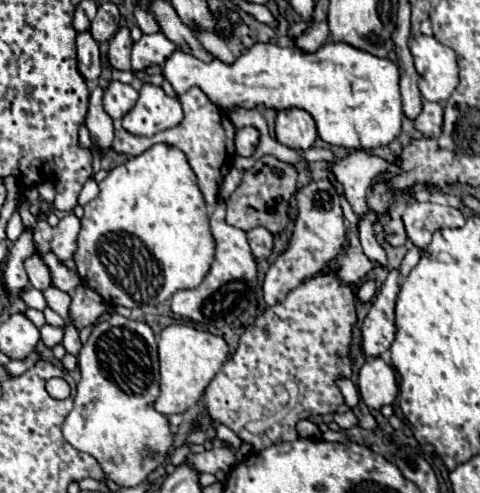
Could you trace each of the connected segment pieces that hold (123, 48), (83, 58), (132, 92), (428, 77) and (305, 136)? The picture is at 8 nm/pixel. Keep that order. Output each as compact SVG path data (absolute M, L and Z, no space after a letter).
M127 27L119 29L109 45L109 63L113 65L113 69L121 69L121 71L131 69L131 47L133 41L129 29Z
M91 33L77 35L77 63L79 71L85 81L97 81L101 75L101 61L99 61L99 45L91 37Z
M111 81L103 95L103 107L111 119L119 121L129 113L129 109L135 105L137 99L139 93L135 87L125 85L121 81Z
M427 35L411 37L409 49L419 73L421 95L427 101L445 103L459 83L455 51Z
M301 109L279 111L275 119L275 137L281 145L291 149L311 149L317 139L313 117Z

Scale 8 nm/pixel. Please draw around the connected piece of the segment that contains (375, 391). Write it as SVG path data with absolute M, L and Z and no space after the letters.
M381 357L369 359L359 371L359 393L361 401L369 409L381 409L383 405L391 405L397 397L397 377L391 365L387 365Z

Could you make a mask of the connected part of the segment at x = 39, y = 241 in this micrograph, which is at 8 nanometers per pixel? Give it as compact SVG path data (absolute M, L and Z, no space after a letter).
M69 213L59 221L57 227L51 227L47 221L39 221L33 229L33 243L39 255L53 251L61 261L73 257L77 249L77 233L81 229L81 221Z

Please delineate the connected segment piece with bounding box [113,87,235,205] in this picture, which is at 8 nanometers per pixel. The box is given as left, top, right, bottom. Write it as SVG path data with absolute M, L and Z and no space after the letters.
M191 87L187 93L179 95L179 101L183 105L185 117L177 127L165 129L165 131L155 133L151 137L141 137L141 135L127 133L121 125L117 125L115 127L113 149L117 153L131 155L131 157L137 157L137 155L145 153L149 147L153 147L157 143L167 143L167 145L173 145L173 147L181 149L187 155L187 159L189 159L189 163L191 163L191 167L197 175L199 189L201 189L207 205L215 205L217 197L219 197L223 177L225 177L227 169L231 167L231 151L233 151L233 135L235 135L233 123L231 123L229 115L223 109L219 109L217 105L213 105L199 87Z

